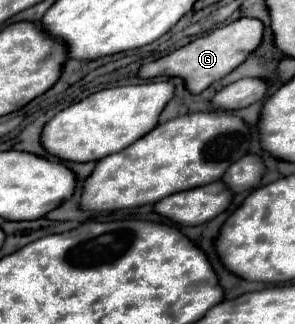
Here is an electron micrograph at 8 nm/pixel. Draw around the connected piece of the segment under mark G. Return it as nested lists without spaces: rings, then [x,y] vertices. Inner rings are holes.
[[[239,18],[237,22],[233,22],[229,26],[217,28],[211,34],[195,38],[187,46],[183,46],[183,48],[179,48],[179,50],[175,50],[175,52],[171,52],[167,56],[141,66],[137,74],[141,78],[153,78],[153,76],[161,76],[161,74],[177,76],[177,78],[183,78],[185,88],[191,94],[199,94],[209,84],[213,84],[215,80],[223,78],[233,68],[237,68],[241,62],[245,62],[247,56],[261,44],[261,38],[263,38],[263,24],[259,20],[255,20],[255,18]]]

